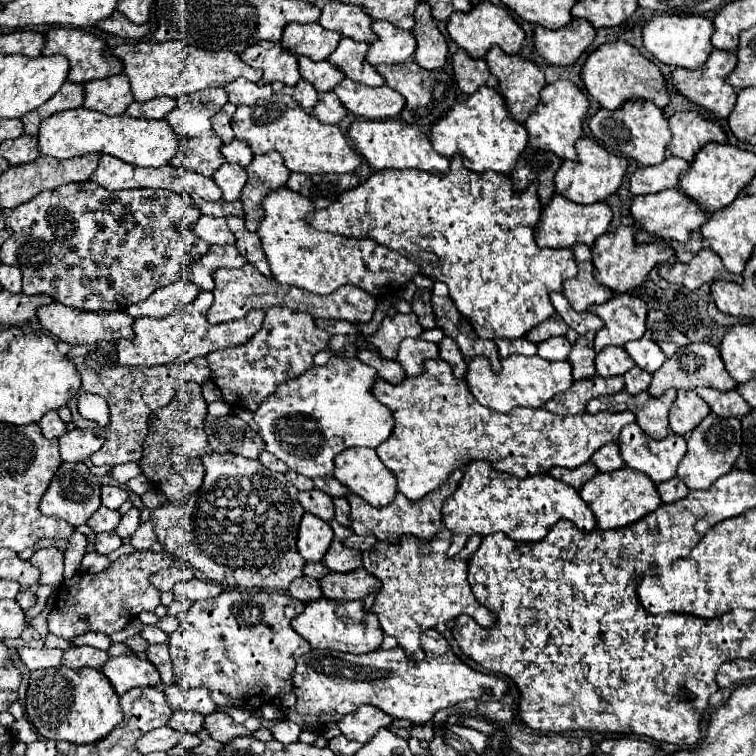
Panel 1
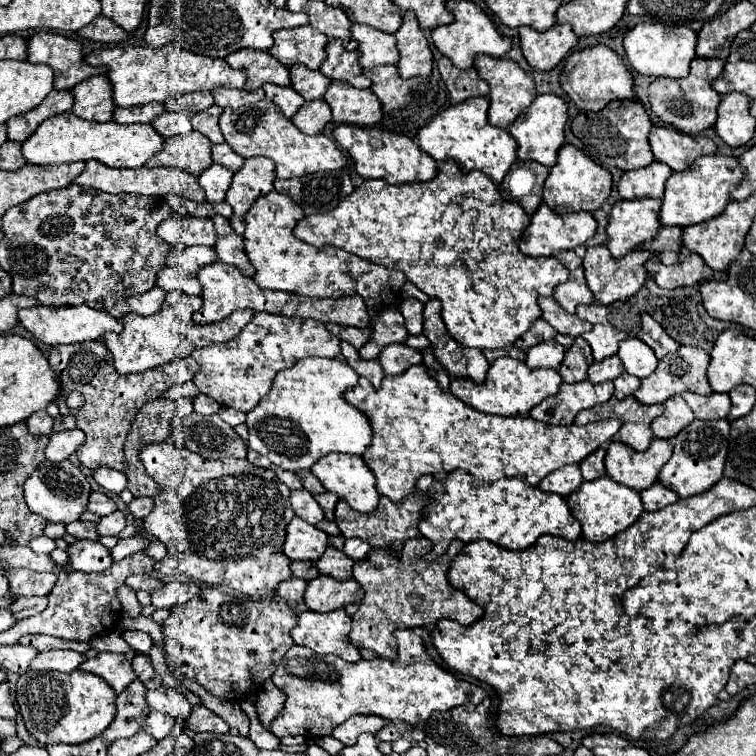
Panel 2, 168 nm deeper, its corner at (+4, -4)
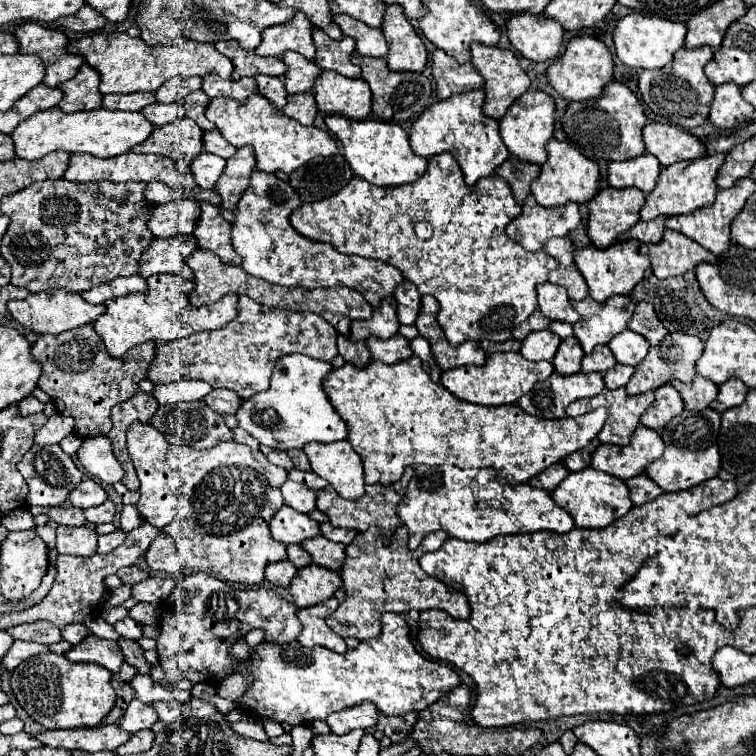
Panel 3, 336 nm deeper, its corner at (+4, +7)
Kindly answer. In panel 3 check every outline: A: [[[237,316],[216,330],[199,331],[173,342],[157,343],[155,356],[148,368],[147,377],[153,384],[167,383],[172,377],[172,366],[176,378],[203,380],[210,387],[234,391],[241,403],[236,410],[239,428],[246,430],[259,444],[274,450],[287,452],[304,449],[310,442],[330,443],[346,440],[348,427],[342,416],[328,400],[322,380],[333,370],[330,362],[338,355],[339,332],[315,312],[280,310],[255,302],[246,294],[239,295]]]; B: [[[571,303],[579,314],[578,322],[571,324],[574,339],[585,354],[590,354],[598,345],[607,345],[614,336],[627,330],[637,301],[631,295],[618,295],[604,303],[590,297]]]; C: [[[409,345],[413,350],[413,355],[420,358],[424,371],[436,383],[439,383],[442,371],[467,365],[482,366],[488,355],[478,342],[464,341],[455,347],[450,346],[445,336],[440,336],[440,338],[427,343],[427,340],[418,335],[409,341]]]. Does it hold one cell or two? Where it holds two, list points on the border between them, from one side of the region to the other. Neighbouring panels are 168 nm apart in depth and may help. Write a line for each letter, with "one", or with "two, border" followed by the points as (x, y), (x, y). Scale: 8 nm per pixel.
A: two, border (329, 363), (303, 354), (283, 355), (273, 366), (268, 387), (241, 399)
B: one
C: two, border (430, 343), (429, 348), (434, 362), (443, 370)

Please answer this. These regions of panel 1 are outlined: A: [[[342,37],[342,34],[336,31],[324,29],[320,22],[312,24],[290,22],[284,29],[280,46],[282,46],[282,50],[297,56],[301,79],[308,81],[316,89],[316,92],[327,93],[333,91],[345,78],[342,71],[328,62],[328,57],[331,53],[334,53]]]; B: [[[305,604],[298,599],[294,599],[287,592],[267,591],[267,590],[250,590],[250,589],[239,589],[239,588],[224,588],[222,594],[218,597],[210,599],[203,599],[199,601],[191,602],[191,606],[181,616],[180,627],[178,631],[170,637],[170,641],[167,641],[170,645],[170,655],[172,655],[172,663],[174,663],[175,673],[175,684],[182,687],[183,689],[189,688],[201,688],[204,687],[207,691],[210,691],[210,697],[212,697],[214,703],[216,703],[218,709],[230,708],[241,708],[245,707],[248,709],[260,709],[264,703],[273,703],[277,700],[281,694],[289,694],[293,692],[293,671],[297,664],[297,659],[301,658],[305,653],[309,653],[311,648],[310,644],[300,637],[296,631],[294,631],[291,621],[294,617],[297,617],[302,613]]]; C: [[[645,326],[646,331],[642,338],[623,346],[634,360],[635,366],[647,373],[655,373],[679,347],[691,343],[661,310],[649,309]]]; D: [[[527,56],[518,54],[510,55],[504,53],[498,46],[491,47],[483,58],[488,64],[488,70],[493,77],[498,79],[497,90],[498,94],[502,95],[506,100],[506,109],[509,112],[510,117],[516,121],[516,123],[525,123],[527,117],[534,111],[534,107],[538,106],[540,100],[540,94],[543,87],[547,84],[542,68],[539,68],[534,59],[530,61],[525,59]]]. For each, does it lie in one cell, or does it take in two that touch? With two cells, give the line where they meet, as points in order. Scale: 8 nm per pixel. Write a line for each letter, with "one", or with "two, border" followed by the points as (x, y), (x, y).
A: two, border (297, 56), (308, 56), (317, 61), (327, 60)
B: one
C: two, border (643, 336), (651, 338), (666, 357)
D: one

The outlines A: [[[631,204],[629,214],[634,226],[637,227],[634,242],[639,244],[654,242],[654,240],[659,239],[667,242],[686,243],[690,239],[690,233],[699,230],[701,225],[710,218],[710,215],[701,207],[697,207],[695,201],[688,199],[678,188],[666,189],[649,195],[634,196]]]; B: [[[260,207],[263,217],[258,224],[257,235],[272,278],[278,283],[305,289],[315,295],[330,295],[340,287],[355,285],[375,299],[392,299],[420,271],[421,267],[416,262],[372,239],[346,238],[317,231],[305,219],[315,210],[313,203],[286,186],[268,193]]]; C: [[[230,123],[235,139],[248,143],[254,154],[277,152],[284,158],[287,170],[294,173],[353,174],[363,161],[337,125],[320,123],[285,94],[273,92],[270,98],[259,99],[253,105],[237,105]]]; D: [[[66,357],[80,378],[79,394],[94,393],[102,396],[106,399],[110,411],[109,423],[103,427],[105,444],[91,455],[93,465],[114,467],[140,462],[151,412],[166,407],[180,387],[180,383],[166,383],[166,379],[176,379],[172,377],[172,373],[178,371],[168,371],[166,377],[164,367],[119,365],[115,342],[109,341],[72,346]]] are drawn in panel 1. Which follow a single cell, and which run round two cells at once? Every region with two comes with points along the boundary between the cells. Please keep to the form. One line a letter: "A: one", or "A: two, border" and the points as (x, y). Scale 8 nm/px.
A: one
B: one
C: one
D: one

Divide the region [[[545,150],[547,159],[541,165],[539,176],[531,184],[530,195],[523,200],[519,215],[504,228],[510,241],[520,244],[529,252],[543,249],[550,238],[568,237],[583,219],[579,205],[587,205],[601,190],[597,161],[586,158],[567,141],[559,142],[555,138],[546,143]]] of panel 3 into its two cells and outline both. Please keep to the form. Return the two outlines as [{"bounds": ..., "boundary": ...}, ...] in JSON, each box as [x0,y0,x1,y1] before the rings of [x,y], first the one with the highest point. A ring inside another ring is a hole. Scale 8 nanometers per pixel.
[{"bounds":[531,138,600,208],"boundary":[[[551,138],[546,143],[547,159],[541,165],[540,173],[531,184],[531,193],[536,202],[546,208],[563,206],[570,202],[582,205],[590,201],[600,189],[600,170],[597,161],[583,156],[575,146],[567,141],[559,142]]]},{"bounds":[504,193,583,252],"boundary":[[[530,193],[521,204],[519,215],[504,228],[510,241],[520,244],[525,250],[535,252],[543,249],[550,238],[568,237],[577,228],[583,217],[575,202],[546,208],[540,206]]]}]

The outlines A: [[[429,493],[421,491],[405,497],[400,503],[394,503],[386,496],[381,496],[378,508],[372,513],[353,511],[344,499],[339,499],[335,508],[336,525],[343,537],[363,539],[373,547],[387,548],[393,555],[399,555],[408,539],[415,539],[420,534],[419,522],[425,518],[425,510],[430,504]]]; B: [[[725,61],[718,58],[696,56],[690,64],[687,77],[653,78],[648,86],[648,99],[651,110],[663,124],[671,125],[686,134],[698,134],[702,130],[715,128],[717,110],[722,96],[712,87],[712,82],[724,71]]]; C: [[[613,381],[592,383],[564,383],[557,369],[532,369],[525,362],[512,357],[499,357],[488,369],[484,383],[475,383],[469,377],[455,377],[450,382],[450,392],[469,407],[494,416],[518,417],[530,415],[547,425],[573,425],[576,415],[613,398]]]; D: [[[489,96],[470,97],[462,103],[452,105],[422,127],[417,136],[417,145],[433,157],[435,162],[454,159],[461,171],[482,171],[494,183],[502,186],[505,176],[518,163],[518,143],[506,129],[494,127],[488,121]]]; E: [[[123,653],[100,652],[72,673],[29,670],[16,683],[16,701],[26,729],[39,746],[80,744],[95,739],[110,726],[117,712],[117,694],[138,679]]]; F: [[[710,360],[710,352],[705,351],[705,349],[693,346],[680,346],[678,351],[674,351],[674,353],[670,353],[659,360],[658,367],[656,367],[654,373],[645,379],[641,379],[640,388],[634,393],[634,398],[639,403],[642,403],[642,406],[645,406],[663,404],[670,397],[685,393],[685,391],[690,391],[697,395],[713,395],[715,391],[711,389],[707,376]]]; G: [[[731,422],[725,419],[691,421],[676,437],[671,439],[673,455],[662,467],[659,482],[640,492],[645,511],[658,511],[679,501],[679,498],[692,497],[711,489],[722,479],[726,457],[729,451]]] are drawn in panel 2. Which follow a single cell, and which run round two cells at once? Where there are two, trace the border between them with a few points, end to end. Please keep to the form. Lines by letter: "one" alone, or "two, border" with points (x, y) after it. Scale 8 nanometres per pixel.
A: one
B: one
C: two, border (562, 381), (555, 393), (541, 400), (529, 414)
D: one
E: two, border (78, 668), (97, 674), (117, 693)
F: one
G: two, border (658, 482), (671, 488), (679, 497)

